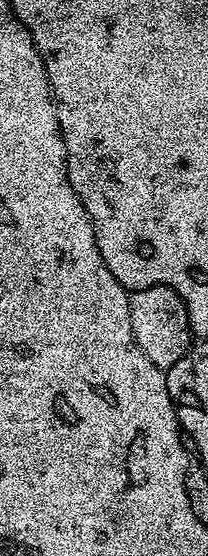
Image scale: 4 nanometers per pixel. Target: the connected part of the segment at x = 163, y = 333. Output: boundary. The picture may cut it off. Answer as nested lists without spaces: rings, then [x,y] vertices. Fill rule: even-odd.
[[[154,284],[148,288],[136,288],[129,295],[129,318],[133,326],[133,338],[137,346],[153,362],[153,366],[169,369],[189,351],[191,347],[191,323],[187,307],[169,286]]]

